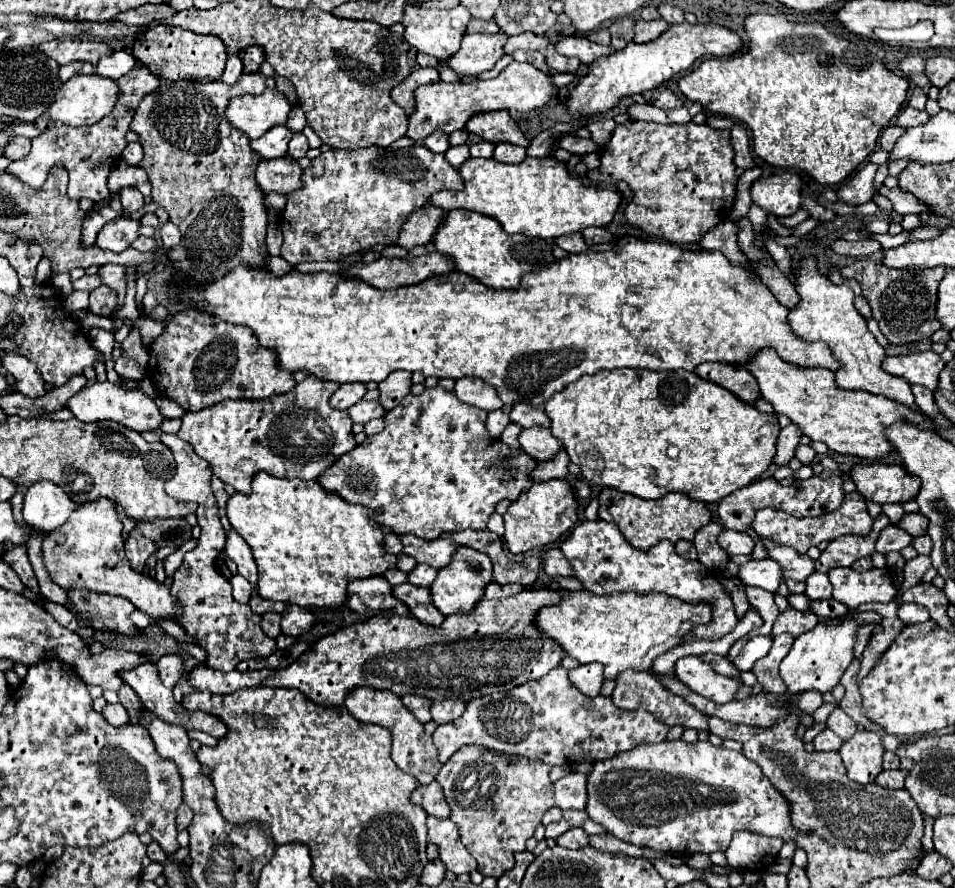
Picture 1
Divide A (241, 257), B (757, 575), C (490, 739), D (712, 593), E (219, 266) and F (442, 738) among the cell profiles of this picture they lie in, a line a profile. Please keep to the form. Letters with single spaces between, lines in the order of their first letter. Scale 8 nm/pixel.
A E
B
C F
D

